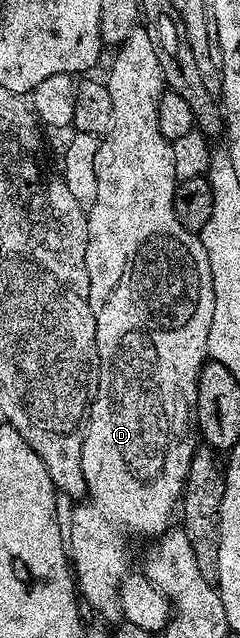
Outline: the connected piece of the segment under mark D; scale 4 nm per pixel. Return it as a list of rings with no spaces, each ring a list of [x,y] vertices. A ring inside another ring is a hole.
[[[135,26],[134,32],[117,48],[114,60],[110,63],[110,76],[104,79],[108,93],[112,97],[112,125],[108,138],[95,153],[96,199],[88,207],[86,224],[88,225],[88,245],[84,253],[84,265],[88,269],[88,301],[92,309],[92,317],[96,317],[96,349],[98,350],[98,391],[90,405],[90,413],[86,417],[86,440],[82,446],[82,472],[86,482],[86,495],[90,503],[82,503],[70,515],[68,523],[68,555],[72,560],[72,570],[76,580],[76,591],[94,611],[99,611],[106,619],[117,620],[122,614],[118,600],[118,587],[126,578],[130,567],[130,539],[128,535],[162,535],[171,526],[170,518],[175,518],[182,492],[186,485],[186,474],[194,456],[196,446],[196,427],[192,420],[196,415],[198,402],[196,389],[203,363],[208,356],[208,329],[212,329],[212,309],[214,308],[214,282],[212,269],[208,265],[208,253],[204,253],[201,238],[195,232],[184,229],[176,217],[174,208],[174,190],[178,187],[176,164],[172,157],[172,142],[160,133],[158,110],[160,97],[164,90],[160,60],[156,57],[156,49],[152,49],[152,41],[146,28]]]

